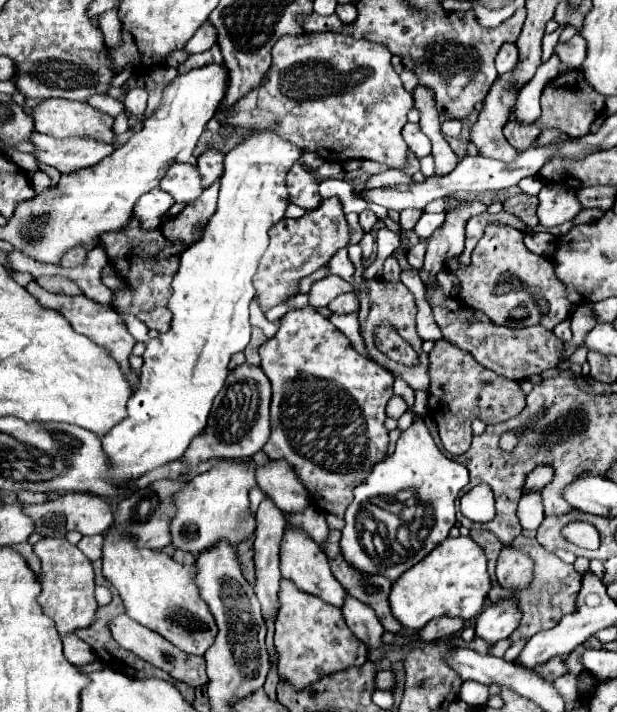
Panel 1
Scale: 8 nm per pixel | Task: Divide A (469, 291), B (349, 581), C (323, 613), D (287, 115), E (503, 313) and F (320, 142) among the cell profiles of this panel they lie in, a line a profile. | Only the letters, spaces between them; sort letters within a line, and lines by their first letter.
A E
B
C
D F

